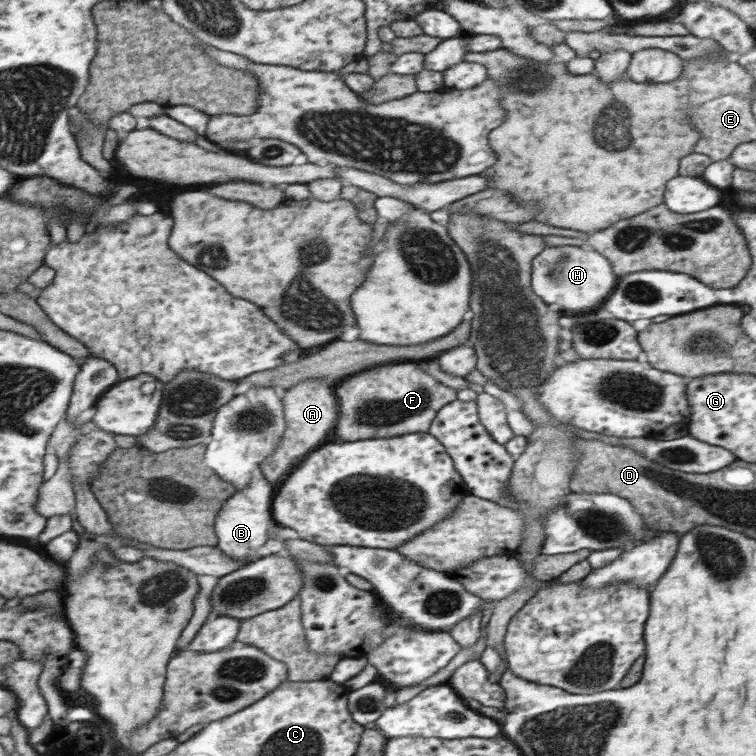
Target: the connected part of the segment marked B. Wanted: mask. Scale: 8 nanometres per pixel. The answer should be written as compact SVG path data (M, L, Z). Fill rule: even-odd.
M257 477L253 484L243 490L235 490L234 495L224 505L216 519L216 547L235 563L245 563L250 556L257 554L259 546L268 540L269 529L275 525L270 512L270 501L274 487L263 478Z

